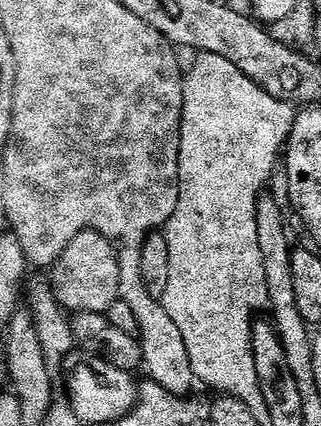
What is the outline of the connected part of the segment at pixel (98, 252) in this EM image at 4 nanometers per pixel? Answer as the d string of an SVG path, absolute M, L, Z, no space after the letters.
M92 230L78 232L69 245L61 251L61 256L53 263L47 280L53 289L53 296L60 302L66 313L103 312L119 299L121 279L117 265L118 253L110 237Z

